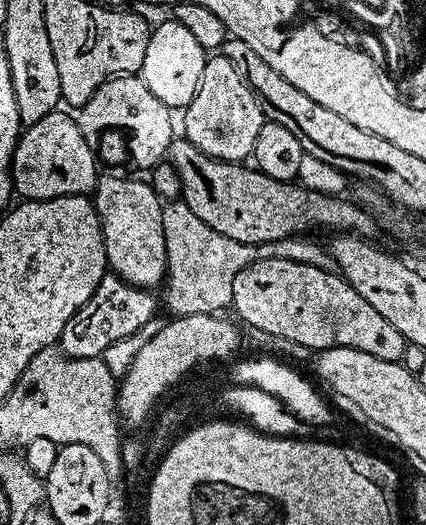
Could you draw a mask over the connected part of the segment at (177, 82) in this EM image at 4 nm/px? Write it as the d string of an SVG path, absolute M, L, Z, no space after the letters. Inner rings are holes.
M175 20L155 23L150 40L146 44L146 60L142 64L139 77L144 79L146 88L162 100L169 108L187 108L194 100L200 87L206 61L206 51L194 38L186 24Z

